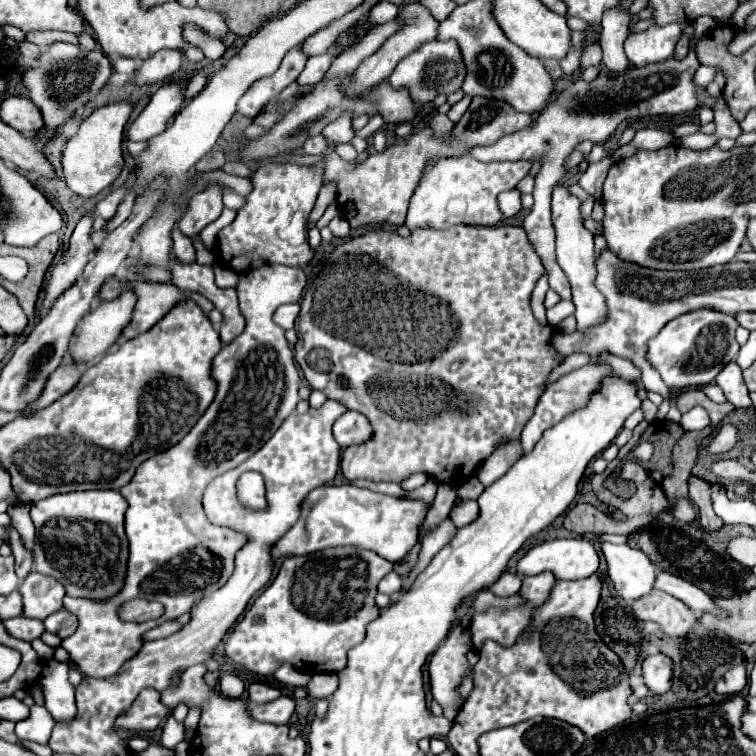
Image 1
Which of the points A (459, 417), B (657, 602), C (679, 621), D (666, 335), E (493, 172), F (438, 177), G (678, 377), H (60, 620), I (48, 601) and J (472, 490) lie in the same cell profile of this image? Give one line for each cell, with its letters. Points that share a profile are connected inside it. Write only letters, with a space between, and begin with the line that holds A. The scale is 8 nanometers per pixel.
A
B C
D G
E F
H
I
J

